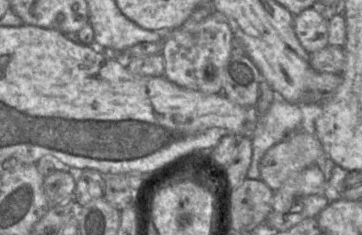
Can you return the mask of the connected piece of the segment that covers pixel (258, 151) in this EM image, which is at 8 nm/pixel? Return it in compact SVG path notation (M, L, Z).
M277 97L264 115L258 117L252 140L252 161L247 172L249 179L261 179L259 163L265 152L283 141L289 134L301 130L303 112L298 103Z

